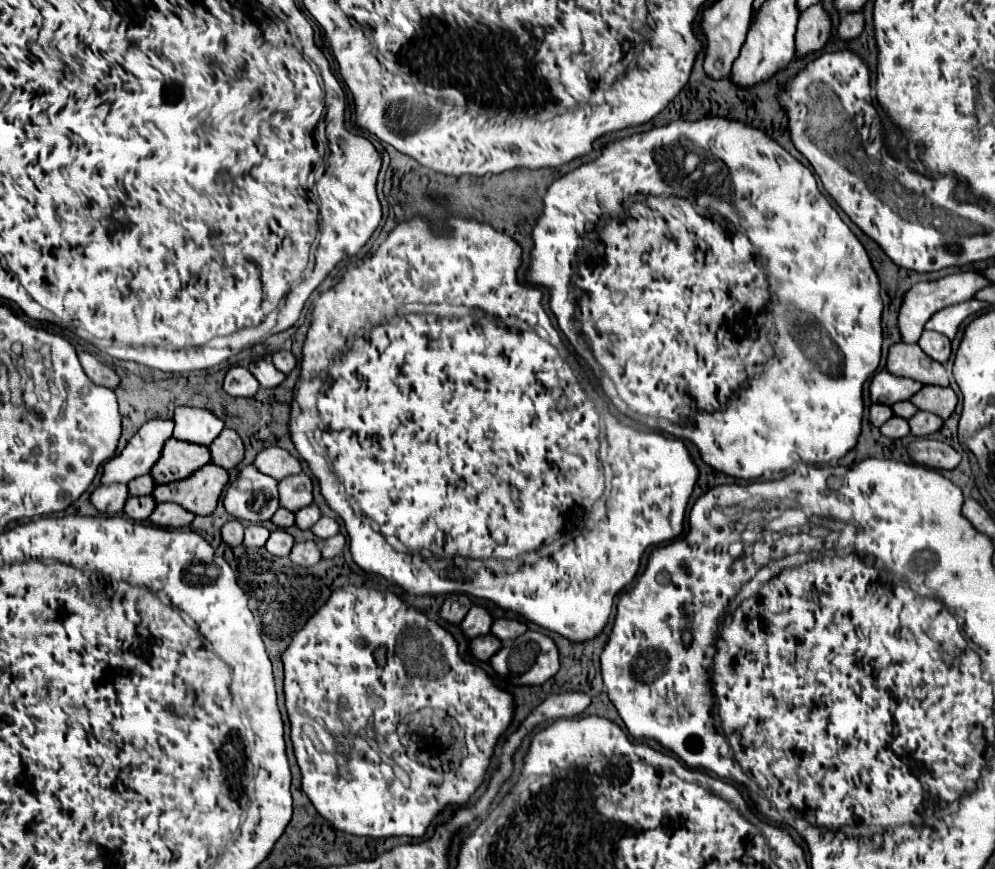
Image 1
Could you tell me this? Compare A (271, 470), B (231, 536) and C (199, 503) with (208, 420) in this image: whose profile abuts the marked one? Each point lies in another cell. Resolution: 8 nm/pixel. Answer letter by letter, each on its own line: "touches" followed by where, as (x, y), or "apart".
A: apart
B: apart
C: apart

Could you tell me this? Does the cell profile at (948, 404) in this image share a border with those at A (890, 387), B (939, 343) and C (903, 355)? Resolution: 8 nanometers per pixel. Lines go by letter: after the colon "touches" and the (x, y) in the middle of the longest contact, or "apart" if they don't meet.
A: touches (915, 393)
B: apart
C: touches (936, 385)

